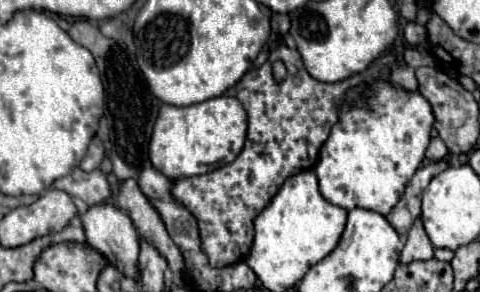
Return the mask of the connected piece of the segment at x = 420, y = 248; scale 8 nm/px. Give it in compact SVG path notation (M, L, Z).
M416 218L414 226L408 232L408 240L406 240L406 246L400 254L400 262L410 264L414 260L430 260L430 258L434 258L434 246L424 232L422 220Z

